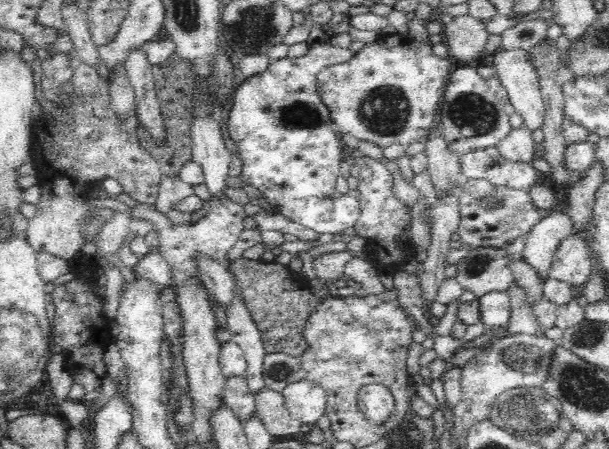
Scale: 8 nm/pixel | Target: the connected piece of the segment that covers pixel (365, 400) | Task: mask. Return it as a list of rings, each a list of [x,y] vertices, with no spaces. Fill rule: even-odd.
[[[366,385],[360,392],[360,409],[369,422],[386,422],[394,406],[394,397],[384,385]]]

